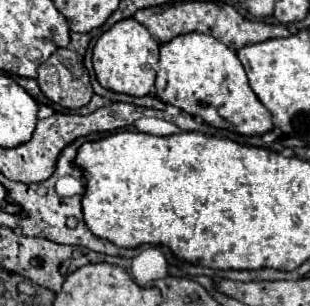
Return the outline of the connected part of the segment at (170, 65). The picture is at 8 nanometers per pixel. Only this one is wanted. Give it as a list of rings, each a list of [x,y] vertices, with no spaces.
[[[185,33],[161,45],[155,89],[163,103],[175,105],[189,115],[199,115],[213,127],[229,129],[239,135],[263,135],[273,129],[271,113],[249,87],[239,57],[211,35]]]

